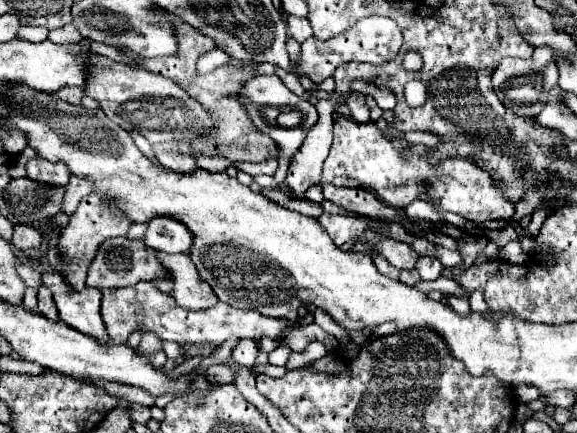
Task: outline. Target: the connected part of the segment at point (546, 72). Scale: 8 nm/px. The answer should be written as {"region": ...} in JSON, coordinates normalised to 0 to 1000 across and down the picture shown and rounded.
{"region":[[[929,111],[915,139],[905,134],[873,134],[867,152],[853,171],[853,194],[863,231],[880,245],[891,263],[901,268],[929,268],[939,259],[950,212],[967,194],[967,157],[964,157],[964,120],[953,111]]]}

